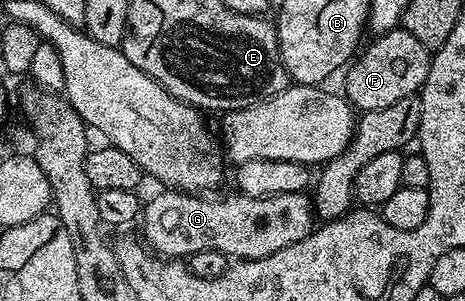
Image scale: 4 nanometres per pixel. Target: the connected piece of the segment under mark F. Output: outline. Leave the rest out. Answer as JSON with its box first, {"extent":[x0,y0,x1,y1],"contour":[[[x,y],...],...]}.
{"extent":[342,28,432,111],"contour":[[[403,28],[388,30],[375,37],[355,55],[354,61],[343,75],[342,93],[357,111],[381,110],[398,104],[398,100],[411,98],[424,87],[430,72],[432,54],[415,36],[410,36]]]}

